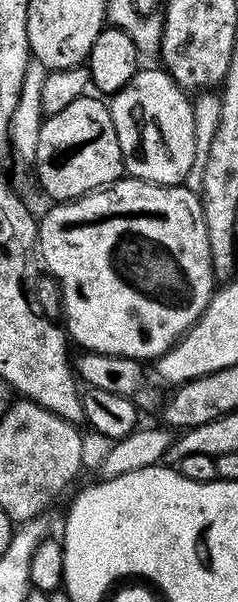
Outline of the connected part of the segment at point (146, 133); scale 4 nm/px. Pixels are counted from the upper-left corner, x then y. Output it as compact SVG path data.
M143 67L120 91L109 97L108 107L112 114L112 126L116 126L116 139L120 141L123 169L133 179L147 180L149 184L178 186L196 166L195 105L187 93L161 67Z

